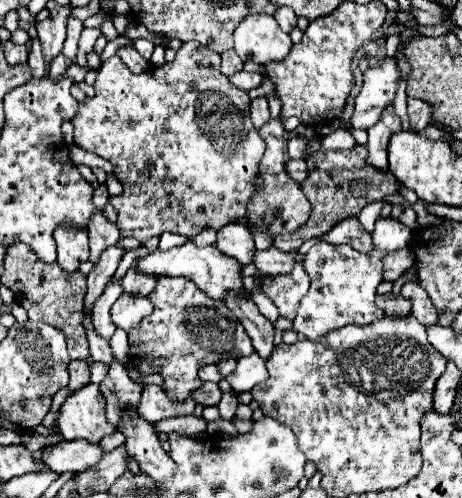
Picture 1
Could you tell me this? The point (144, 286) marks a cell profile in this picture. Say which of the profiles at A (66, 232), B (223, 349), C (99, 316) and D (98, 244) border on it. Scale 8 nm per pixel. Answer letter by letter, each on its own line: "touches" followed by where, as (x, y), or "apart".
A: apart
B: touches (154, 287)
C: touches (121, 287)
D: apart

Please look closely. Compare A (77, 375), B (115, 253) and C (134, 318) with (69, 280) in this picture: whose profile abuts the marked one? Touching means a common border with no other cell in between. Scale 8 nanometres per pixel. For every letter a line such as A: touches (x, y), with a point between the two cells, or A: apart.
A: touches (78, 359)
B: touches (85, 295)
C: apart

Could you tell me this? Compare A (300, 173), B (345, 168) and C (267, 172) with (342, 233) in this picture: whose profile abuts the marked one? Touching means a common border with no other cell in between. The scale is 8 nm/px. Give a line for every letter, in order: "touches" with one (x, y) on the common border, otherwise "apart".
A: apart
B: touches (337, 223)
C: apart

